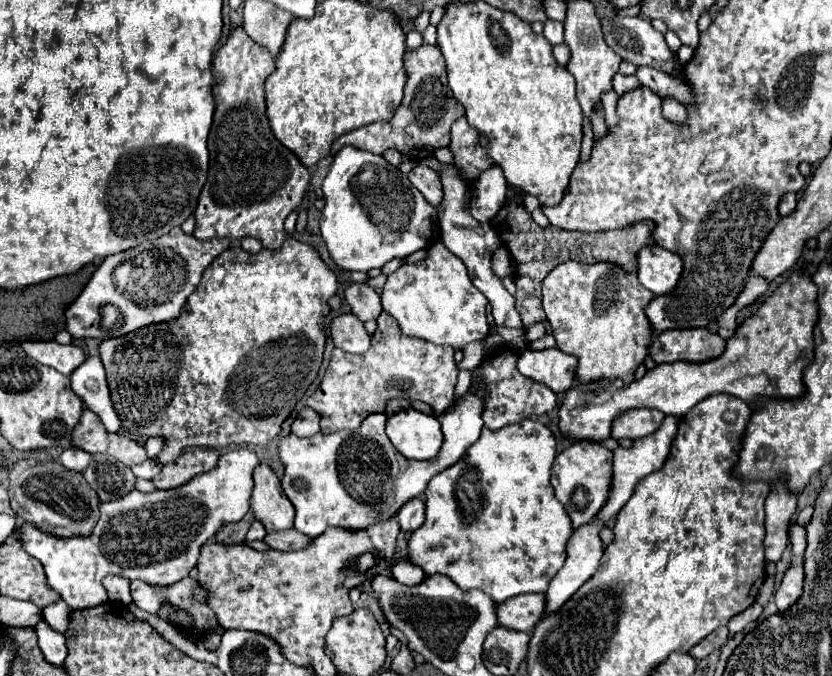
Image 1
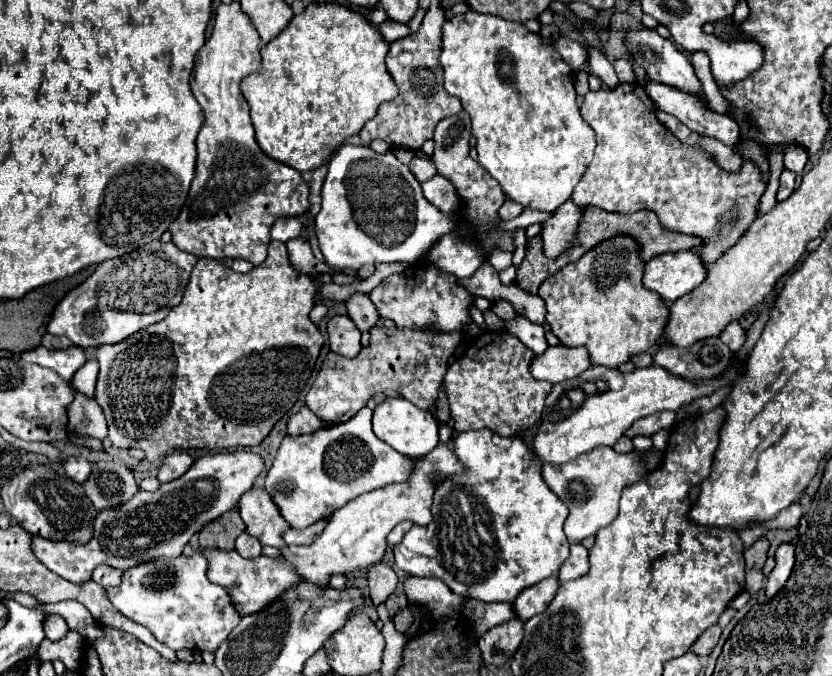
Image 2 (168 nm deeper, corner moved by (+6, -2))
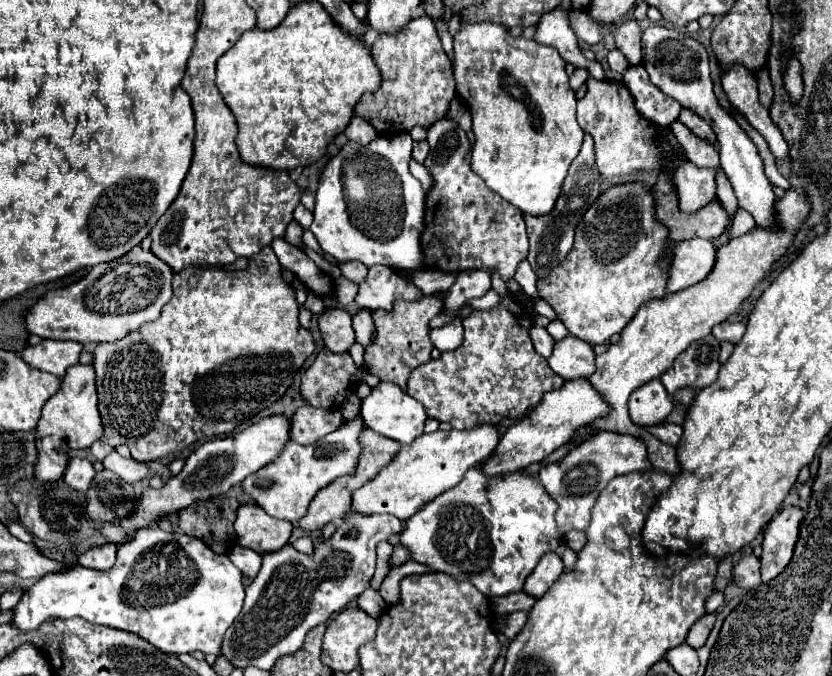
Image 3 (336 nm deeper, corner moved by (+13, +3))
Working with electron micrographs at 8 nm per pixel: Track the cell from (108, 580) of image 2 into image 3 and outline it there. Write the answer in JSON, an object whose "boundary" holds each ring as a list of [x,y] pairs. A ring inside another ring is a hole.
{"boundary":[[[102,544],[102,546],[90,548],[78,556],[78,562],[84,568],[96,568],[96,570],[112,568],[114,560],[116,560],[116,544]]]}

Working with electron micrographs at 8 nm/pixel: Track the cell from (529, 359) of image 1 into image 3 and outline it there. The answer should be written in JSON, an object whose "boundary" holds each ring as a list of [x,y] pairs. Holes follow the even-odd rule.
{"boundary":[[[568,336],[560,342],[556,342],[554,352],[548,358],[548,364],[564,380],[588,378],[596,370],[594,356],[596,354],[592,350],[592,344],[588,344],[584,340],[578,340],[574,336]]]}

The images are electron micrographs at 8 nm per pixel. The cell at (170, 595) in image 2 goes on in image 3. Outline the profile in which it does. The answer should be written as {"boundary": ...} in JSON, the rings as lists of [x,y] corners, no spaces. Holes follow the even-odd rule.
{"boundary":[[[140,528],[132,534],[132,538],[124,544],[120,544],[118,548],[118,558],[116,558],[116,564],[110,568],[110,570],[90,570],[90,568],[84,568],[80,564],[74,564],[72,568],[66,568],[66,570],[60,570],[60,572],[54,572],[54,574],[46,574],[44,578],[40,578],[32,588],[28,588],[20,600],[20,604],[14,608],[14,624],[16,628],[20,630],[36,630],[48,616],[60,616],[60,618],[74,618],[74,616],[80,616],[92,624],[104,624],[104,626],[112,626],[112,628],[122,628],[122,630],[132,630],[136,632],[140,638],[152,642],[154,646],[158,646],[160,650],[164,652],[172,652],[172,654],[190,654],[194,650],[200,650],[204,654],[214,654],[218,656],[220,654],[220,646],[222,646],[222,640],[224,640],[224,634],[226,630],[232,626],[232,622],[236,620],[236,616],[240,614],[242,610],[242,602],[244,602],[244,574],[230,562],[230,558],[226,554],[216,554],[204,540],[196,538],[196,536],[188,536],[188,534],[182,534],[182,532],[164,532],[160,528]]]}

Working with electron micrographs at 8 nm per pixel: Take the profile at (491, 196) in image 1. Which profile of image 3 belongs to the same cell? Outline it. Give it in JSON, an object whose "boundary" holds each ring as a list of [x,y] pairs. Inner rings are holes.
{"boundary":[[[410,132],[388,138],[380,136],[368,146],[346,142],[342,150],[334,158],[330,158],[316,192],[316,210],[310,230],[316,236],[320,248],[334,260],[358,260],[368,268],[376,264],[384,264],[396,270],[424,268],[420,264],[420,224],[424,222],[424,190],[408,170],[412,144],[414,140]]]}

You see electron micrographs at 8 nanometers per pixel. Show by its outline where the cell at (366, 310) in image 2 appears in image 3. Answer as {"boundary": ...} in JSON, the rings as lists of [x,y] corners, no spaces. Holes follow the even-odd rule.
{"boundary":[[[360,310],[358,314],[354,314],[354,332],[356,332],[356,342],[366,348],[374,342],[376,336],[376,326],[372,322],[372,312],[368,310]]]}

